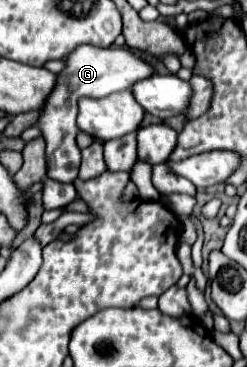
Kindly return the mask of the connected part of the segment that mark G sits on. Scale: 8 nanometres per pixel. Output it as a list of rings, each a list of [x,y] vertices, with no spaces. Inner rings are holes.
[[[80,45],[76,51],[72,51],[66,57],[66,69],[58,77],[58,85],[50,93],[40,119],[38,127],[44,133],[46,141],[46,161],[48,161],[48,177],[56,179],[60,183],[72,183],[78,177],[80,167],[80,149],[76,145],[78,125],[76,125],[76,113],[78,113],[78,99],[80,97],[92,97],[102,99],[110,93],[118,91],[130,91],[132,85],[146,77],[154,77],[156,69],[140,57],[138,51],[132,51],[128,47],[94,47],[94,45]]]

